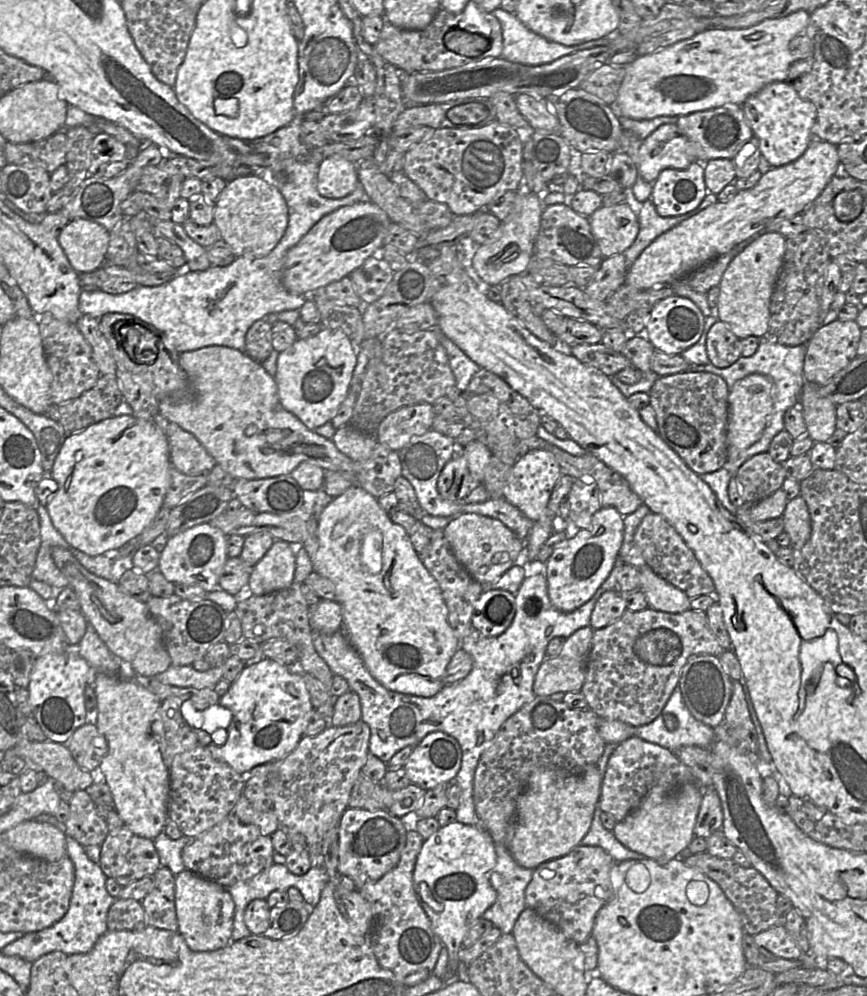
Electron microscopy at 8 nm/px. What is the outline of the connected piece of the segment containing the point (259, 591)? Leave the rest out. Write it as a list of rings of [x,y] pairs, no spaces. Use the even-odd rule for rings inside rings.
[[[274,541],[263,558],[253,567],[248,592],[261,596],[291,587],[294,583],[296,557],[290,543]]]

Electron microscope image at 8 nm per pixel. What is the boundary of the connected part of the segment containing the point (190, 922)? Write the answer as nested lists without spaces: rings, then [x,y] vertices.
[[[187,868],[175,876],[175,908],[177,931],[193,951],[213,951],[231,942],[234,901],[228,890]]]

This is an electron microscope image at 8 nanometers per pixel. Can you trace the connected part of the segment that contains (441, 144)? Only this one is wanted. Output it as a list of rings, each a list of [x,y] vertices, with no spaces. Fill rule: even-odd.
[[[494,120],[489,124],[475,129],[458,129],[458,128],[440,128],[435,129],[434,133],[427,139],[413,146],[404,154],[403,173],[414,181],[425,193],[428,200],[433,200],[446,204],[454,216],[475,214],[482,211],[495,198],[502,196],[507,191],[517,191],[523,184],[522,170],[522,142],[521,137],[516,129],[509,125],[505,125],[498,120]]]

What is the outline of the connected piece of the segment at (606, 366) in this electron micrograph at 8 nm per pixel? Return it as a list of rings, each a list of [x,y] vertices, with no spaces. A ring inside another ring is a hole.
[[[602,343],[573,346],[570,354],[582,364],[594,367],[611,378],[623,369],[633,367],[627,357]]]

